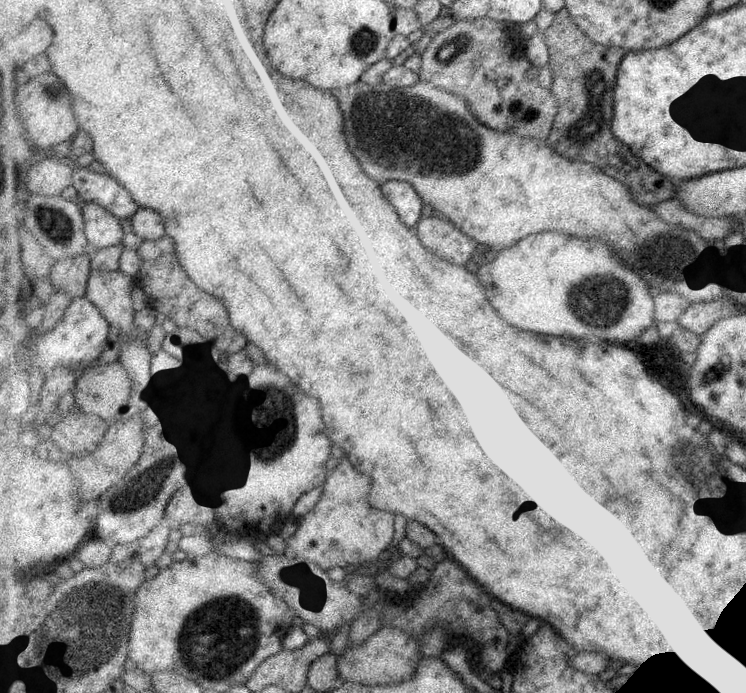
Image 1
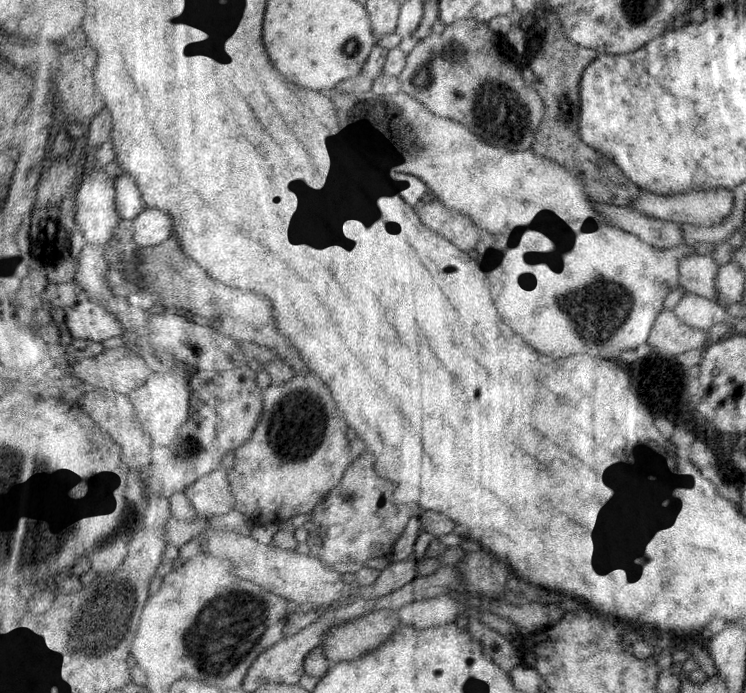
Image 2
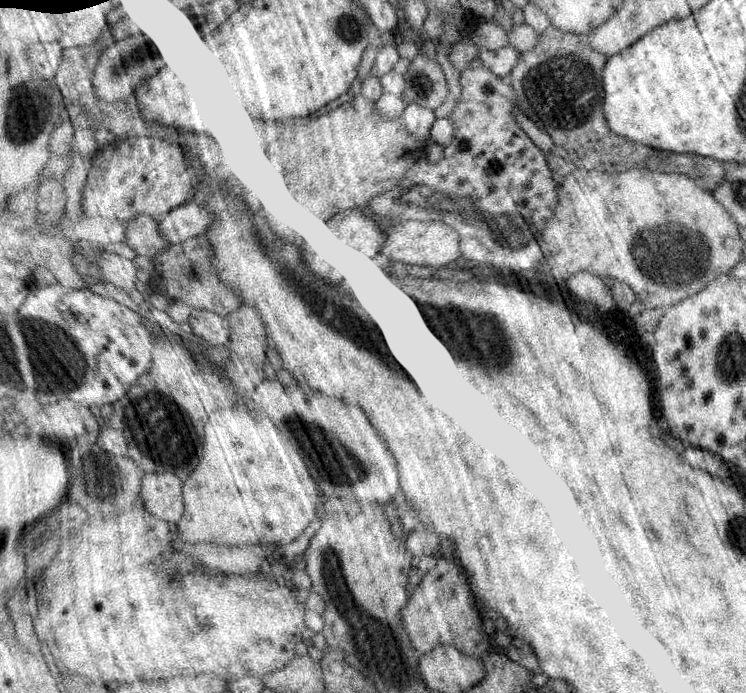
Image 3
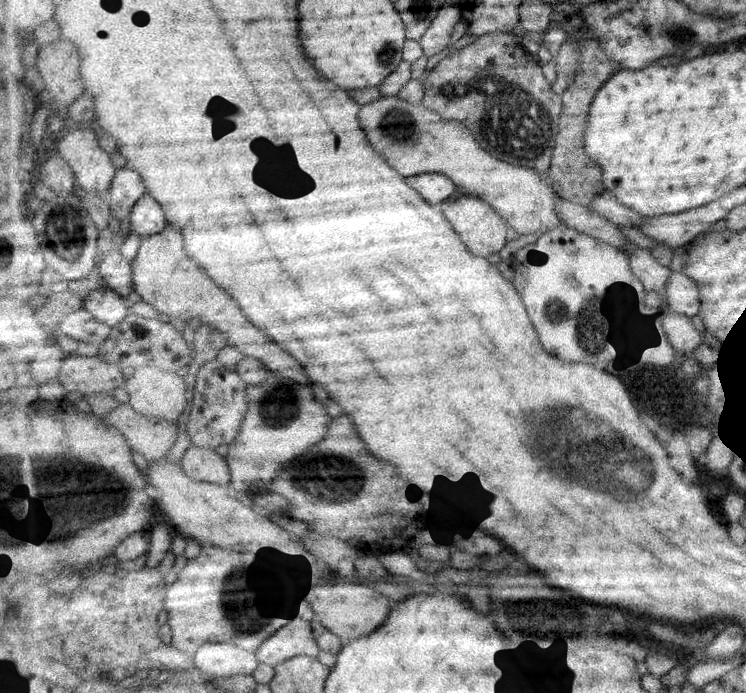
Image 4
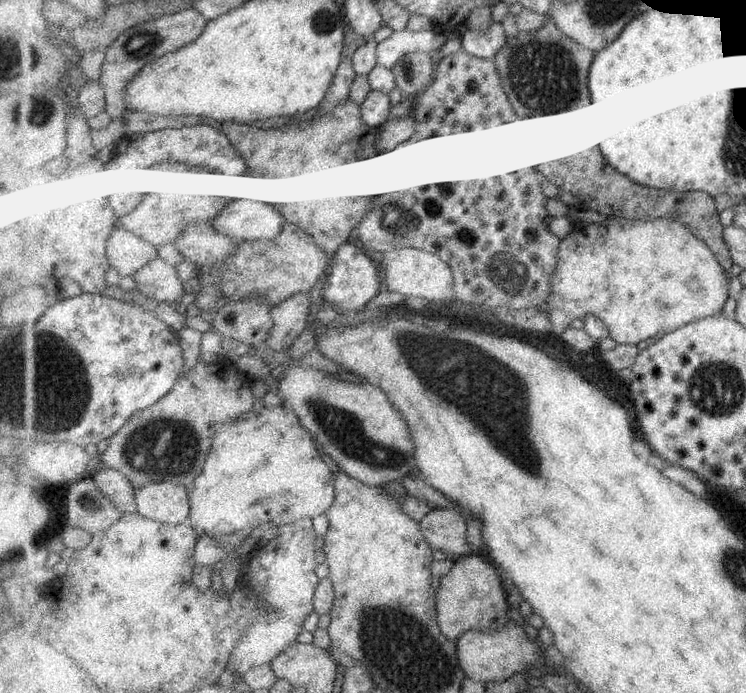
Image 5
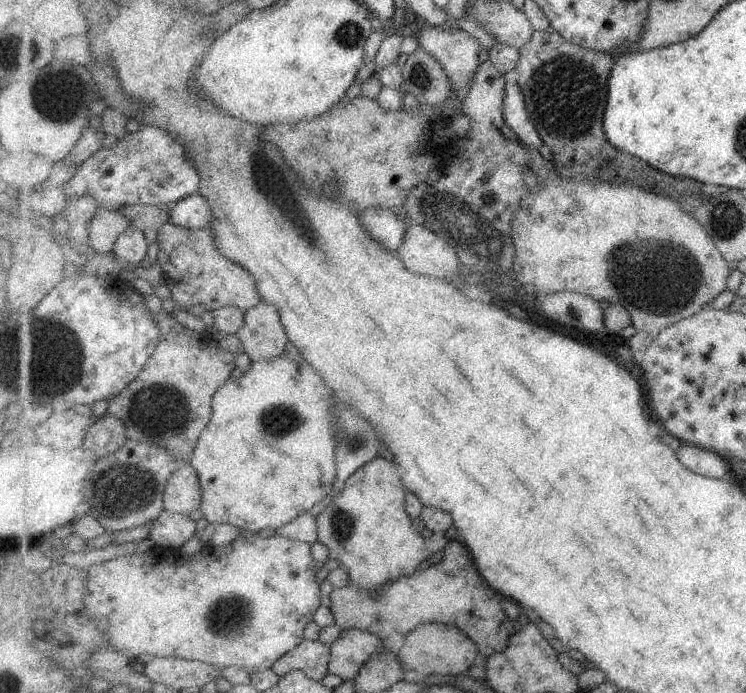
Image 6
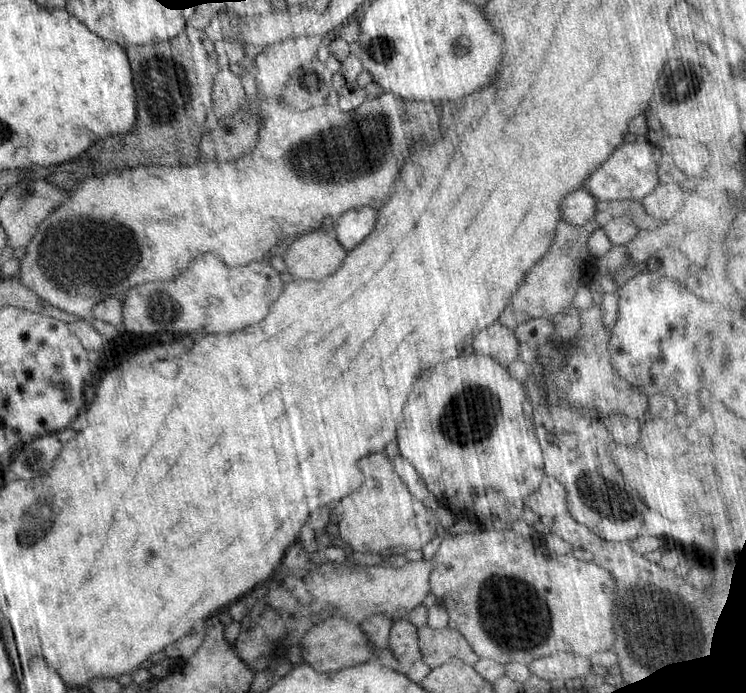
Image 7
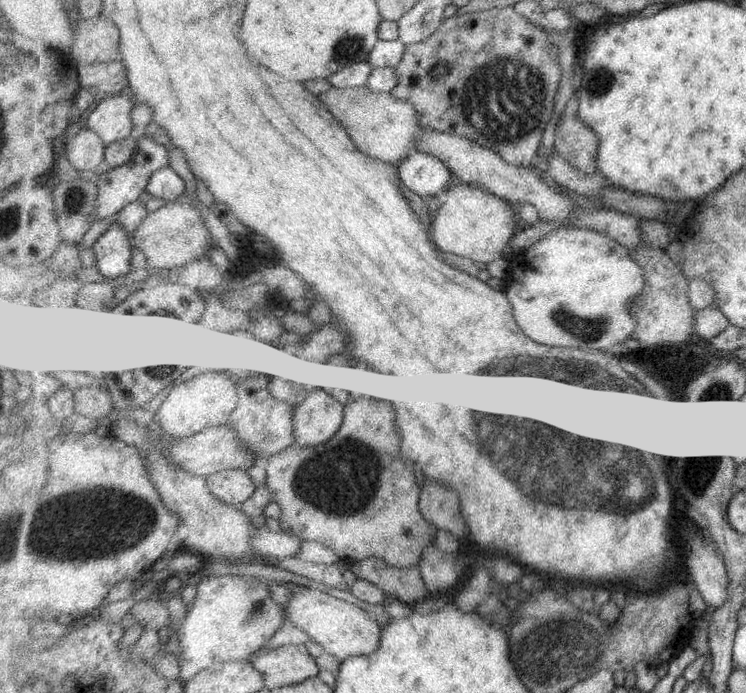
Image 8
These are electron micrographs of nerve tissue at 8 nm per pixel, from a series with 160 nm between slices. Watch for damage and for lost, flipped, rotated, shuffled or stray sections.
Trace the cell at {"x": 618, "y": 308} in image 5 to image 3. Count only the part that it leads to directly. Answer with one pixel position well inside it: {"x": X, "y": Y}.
{"x": 661, "y": 230}

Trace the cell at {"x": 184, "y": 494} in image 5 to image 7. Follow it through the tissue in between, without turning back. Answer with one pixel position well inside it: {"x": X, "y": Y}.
{"x": 549, "y": 502}

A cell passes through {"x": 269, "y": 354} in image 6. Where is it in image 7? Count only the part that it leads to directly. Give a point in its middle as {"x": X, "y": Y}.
{"x": 500, "y": 345}

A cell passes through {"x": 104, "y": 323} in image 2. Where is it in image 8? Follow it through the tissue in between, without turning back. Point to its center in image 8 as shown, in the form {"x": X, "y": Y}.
{"x": 113, "y": 250}

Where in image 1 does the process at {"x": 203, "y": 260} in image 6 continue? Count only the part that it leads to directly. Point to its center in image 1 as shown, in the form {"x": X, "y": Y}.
{"x": 169, "y": 289}

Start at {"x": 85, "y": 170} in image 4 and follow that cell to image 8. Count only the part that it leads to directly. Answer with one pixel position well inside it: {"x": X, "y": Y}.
{"x": 113, "y": 118}

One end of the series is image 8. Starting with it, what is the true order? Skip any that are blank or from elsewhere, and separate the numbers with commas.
8, 4, 2, 1, 7, 6, 3, 5

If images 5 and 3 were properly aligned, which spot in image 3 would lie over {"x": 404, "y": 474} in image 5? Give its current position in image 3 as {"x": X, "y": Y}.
{"x": 388, "y": 485}

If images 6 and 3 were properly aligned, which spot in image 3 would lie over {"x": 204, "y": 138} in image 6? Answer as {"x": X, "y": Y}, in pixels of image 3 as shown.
{"x": 173, "y": 151}

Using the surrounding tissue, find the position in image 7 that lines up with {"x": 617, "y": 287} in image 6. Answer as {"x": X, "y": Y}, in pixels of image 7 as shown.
{"x": 125, "y": 279}

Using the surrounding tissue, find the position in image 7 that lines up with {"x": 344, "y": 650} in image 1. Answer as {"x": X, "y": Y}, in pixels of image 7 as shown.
{"x": 388, "y": 627}

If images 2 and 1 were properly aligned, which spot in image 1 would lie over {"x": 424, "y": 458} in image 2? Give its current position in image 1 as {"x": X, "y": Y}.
{"x": 398, "y": 457}

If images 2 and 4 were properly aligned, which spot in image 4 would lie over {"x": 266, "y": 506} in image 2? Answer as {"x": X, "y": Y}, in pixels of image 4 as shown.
{"x": 254, "y": 484}

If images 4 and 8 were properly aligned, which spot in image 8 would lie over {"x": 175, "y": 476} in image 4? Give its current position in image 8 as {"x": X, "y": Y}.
{"x": 188, "y": 501}

